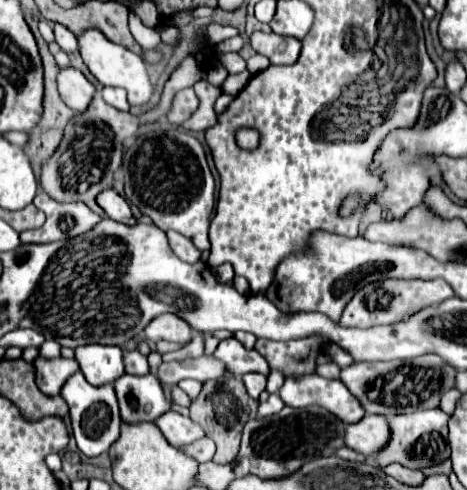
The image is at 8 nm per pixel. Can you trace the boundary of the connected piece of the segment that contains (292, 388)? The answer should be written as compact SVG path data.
M318 373L288 377L280 389L280 397L290 407L324 407L344 423L356 423L364 417L360 401L340 379L324 379Z

